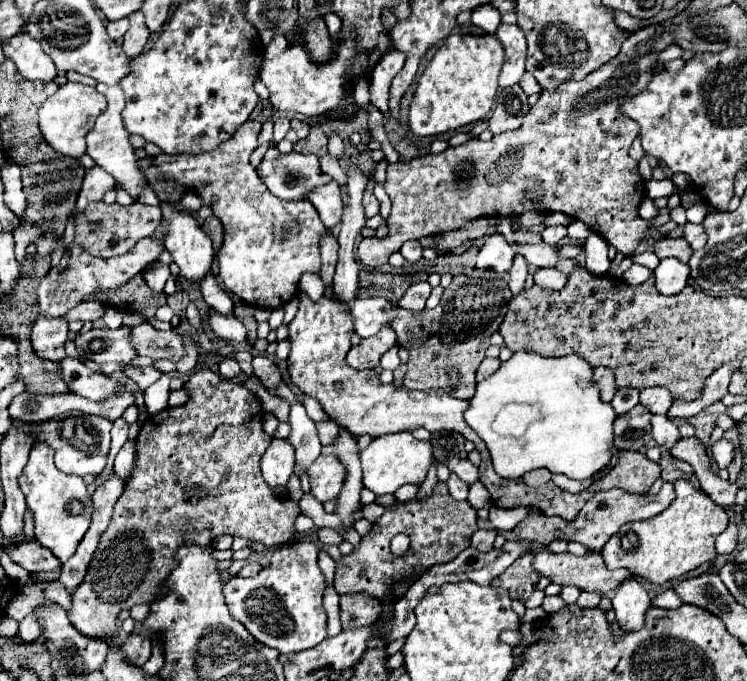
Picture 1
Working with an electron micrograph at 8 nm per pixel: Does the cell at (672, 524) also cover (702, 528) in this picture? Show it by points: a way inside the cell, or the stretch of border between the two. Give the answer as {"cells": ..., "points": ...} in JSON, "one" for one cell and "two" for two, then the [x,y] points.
{"cells":"one","points":[[687,529]]}

